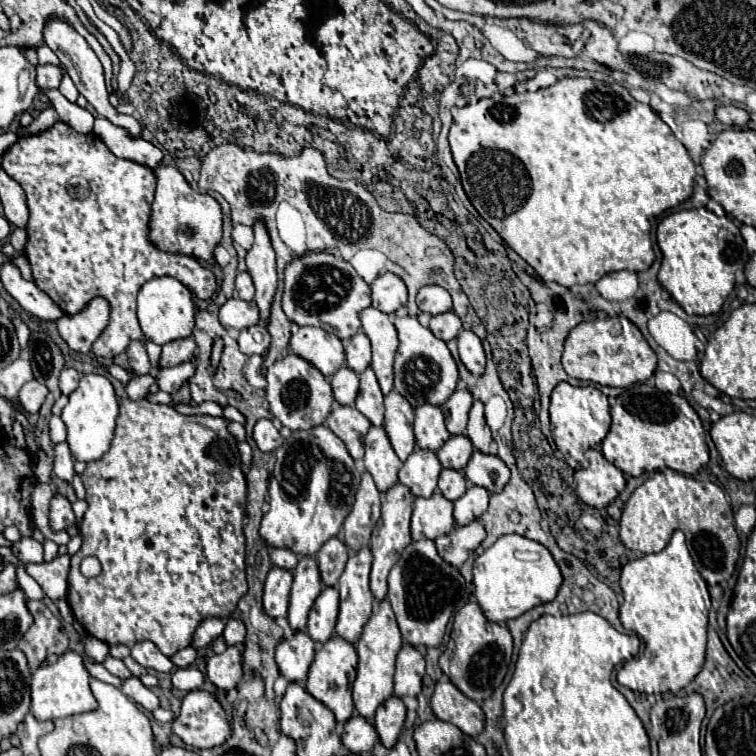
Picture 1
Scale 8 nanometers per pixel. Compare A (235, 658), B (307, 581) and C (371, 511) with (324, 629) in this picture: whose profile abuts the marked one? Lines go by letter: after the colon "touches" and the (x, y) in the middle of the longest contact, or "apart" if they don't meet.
A: apart
B: touches (310, 609)
C: apart

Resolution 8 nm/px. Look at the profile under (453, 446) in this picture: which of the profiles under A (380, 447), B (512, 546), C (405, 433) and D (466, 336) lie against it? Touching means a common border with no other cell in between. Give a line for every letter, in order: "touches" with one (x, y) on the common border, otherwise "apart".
A: apart
B: apart
C: apart
D: apart

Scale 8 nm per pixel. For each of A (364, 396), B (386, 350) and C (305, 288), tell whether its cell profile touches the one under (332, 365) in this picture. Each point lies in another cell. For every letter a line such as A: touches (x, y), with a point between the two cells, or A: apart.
A: apart
B: apart
C: touches (324, 330)

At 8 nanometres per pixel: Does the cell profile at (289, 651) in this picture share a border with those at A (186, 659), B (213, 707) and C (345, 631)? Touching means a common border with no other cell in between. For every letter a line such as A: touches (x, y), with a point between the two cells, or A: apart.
A: apart
B: apart
C: apart

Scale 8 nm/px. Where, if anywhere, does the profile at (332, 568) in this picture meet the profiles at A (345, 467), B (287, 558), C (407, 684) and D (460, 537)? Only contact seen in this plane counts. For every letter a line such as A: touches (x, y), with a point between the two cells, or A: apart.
A: touches (324, 542)
B: apart
C: apart
D: apart

